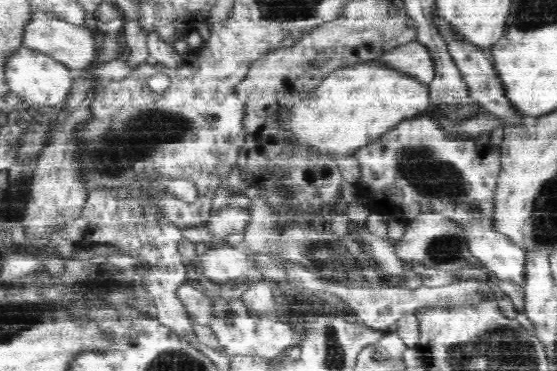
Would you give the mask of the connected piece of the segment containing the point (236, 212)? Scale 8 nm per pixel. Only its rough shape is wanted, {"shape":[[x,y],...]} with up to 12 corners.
{"shape":[[227,205],[206,226],[216,236],[244,233],[251,206]]}

